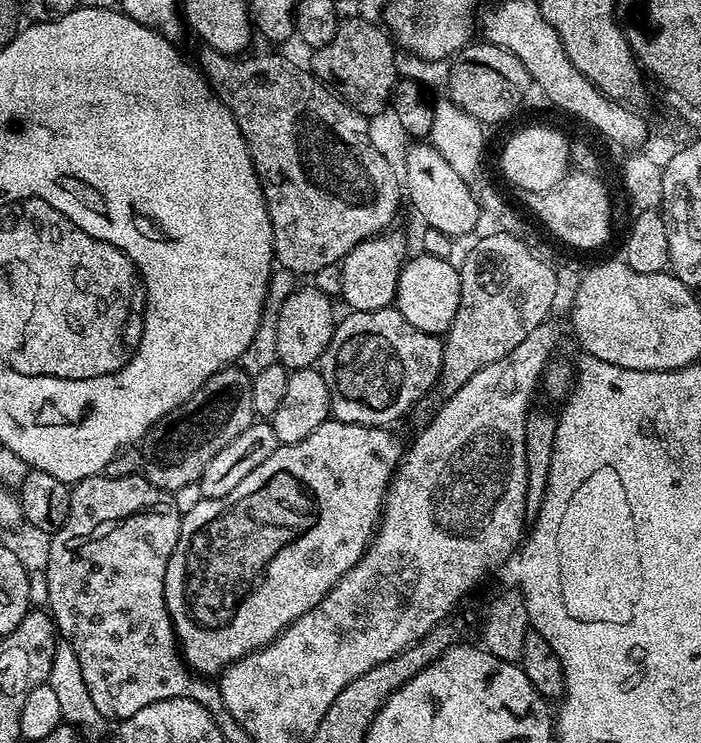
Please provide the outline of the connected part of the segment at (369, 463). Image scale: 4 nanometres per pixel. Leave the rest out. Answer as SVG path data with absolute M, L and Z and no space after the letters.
M330 418L314 430L314 434L306 434L302 442L293 444L280 444L255 470L250 470L242 482L238 482L235 492L222 498L202 499L194 510L183 513L180 521L180 537L178 546L174 546L174 554L169 558L166 566L166 582L164 583L164 597L168 612L172 616L172 625L176 631L176 639L181 649L192 648L192 653L187 653L186 660L193 673L204 678L216 678L220 673L244 656L258 649L266 647L275 636L279 636L284 629L289 628L302 614L306 614L318 604L336 585L344 575L351 570L362 558L368 548L372 533L376 531L380 522L380 513L384 511L384 495L388 493L388 484L396 475L400 461L406 451L405 445L400 445L400 440L394 433L388 432L384 426L369 426L367 424L351 424Z

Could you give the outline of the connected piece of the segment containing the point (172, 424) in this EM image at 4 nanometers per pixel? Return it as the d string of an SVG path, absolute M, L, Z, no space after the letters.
M240 366L221 368L189 400L182 402L182 406L162 417L144 437L144 479L173 494L182 490L182 486L197 483L210 458L246 431L255 416L252 376Z

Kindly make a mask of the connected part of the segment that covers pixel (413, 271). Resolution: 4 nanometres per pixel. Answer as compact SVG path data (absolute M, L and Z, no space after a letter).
M419 255L413 260L412 257L405 259L404 267L400 269L394 306L402 314L402 318L410 322L410 326L418 326L418 330L433 334L447 333L450 322L454 322L454 314L458 310L460 269L451 259Z

